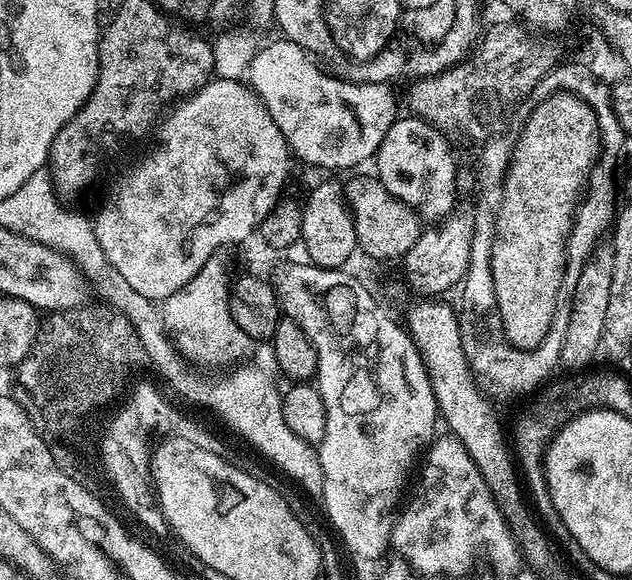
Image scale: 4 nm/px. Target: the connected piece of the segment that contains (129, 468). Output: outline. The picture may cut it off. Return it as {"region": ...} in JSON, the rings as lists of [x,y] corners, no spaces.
{"region":[[[136,383],[129,388],[128,394],[121,400],[124,410],[114,418],[114,422],[110,423],[102,452],[106,467],[109,468],[110,478],[117,483],[122,498],[130,504],[135,520],[141,526],[143,523],[152,534],[162,535],[167,534],[168,528],[166,523],[158,523],[158,516],[162,512],[156,502],[150,478],[152,447],[142,447],[142,439],[146,439],[146,431],[150,431],[150,427],[154,427],[154,423],[162,419],[162,411],[166,411],[166,405],[171,400],[165,394],[161,395],[154,383]]]}

